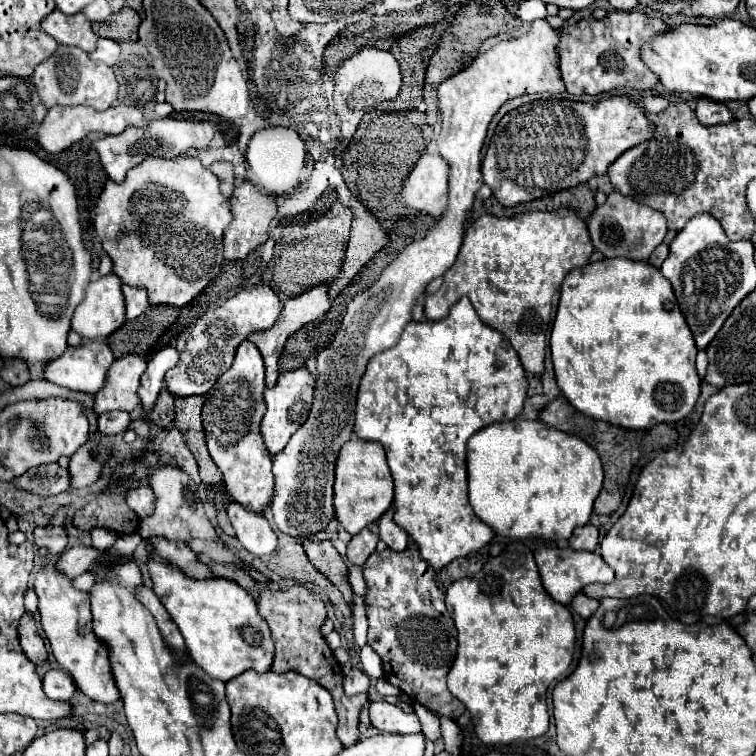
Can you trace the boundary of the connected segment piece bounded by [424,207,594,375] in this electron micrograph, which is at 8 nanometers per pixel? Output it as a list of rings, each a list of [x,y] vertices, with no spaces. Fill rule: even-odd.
[[[566,207],[556,211],[526,211],[512,217],[482,215],[466,229],[460,253],[444,273],[442,287],[432,297],[426,297],[426,319],[436,321],[446,317],[450,305],[466,295],[480,319],[510,339],[524,369],[538,375],[544,371],[552,297],[568,271],[588,265],[592,251],[586,223]]]

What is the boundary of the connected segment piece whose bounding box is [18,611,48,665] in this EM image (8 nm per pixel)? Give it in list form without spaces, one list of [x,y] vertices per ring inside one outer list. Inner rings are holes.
[[[26,611],[24,617],[20,619],[18,639],[20,639],[20,645],[22,645],[24,653],[26,653],[26,657],[28,657],[34,665],[46,663],[48,653],[46,653],[46,647],[44,647],[44,641],[42,641],[42,637],[38,635],[34,617],[32,617],[28,611]]]

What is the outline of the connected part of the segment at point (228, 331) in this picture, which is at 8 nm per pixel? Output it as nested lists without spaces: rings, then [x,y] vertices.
[[[248,285],[240,289],[234,297],[224,301],[216,309],[208,309],[192,329],[184,329],[176,341],[176,349],[180,351],[180,361],[174,369],[166,373],[166,387],[174,397],[188,395],[204,395],[214,383],[224,375],[232,361],[238,345],[254,331],[264,331],[274,325],[282,311],[282,303],[278,295],[268,285]]]

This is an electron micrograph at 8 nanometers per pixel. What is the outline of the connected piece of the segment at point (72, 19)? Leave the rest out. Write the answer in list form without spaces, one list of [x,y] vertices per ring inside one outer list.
[[[54,9],[48,17],[44,17],[42,29],[60,45],[76,45],[86,53],[92,53],[92,49],[96,49],[98,37],[92,31],[90,21],[84,17],[84,13],[64,15],[58,9]]]

